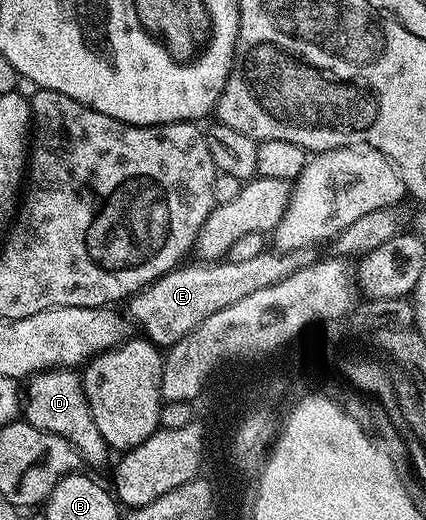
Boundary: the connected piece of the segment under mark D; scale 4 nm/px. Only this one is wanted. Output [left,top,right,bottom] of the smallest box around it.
[23,368,109,468]

